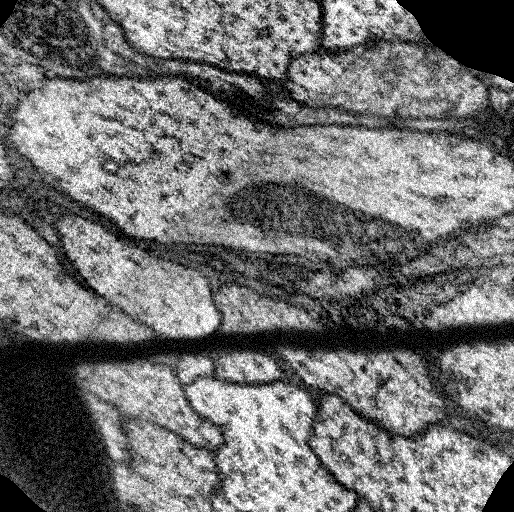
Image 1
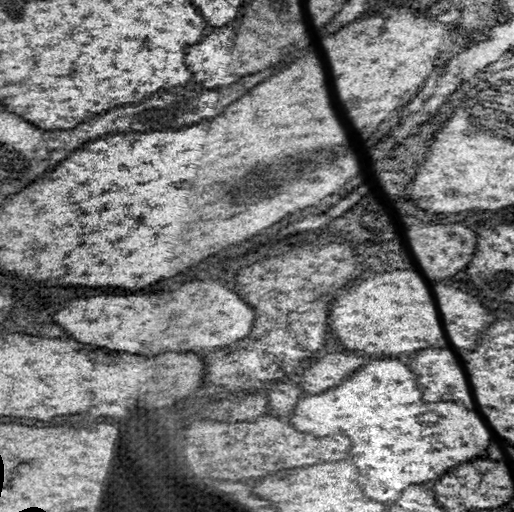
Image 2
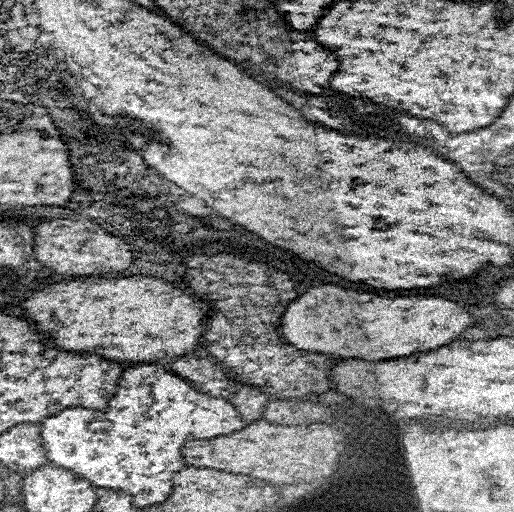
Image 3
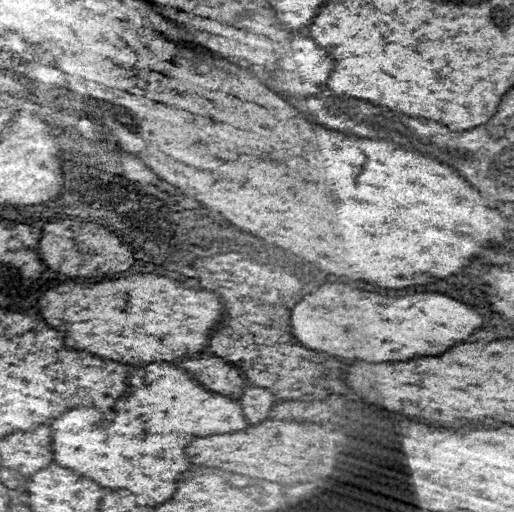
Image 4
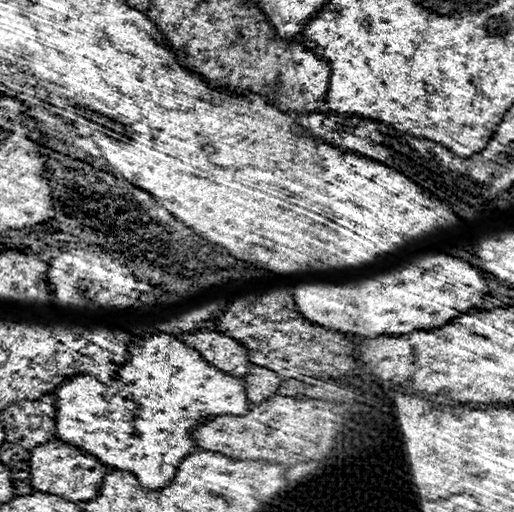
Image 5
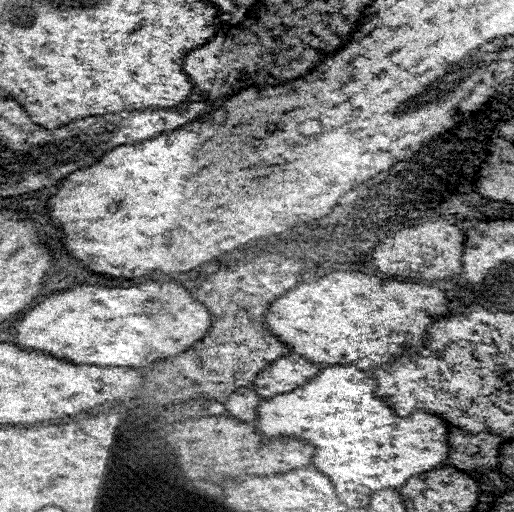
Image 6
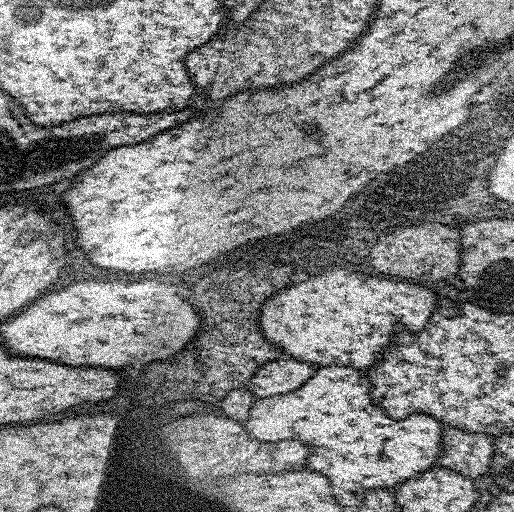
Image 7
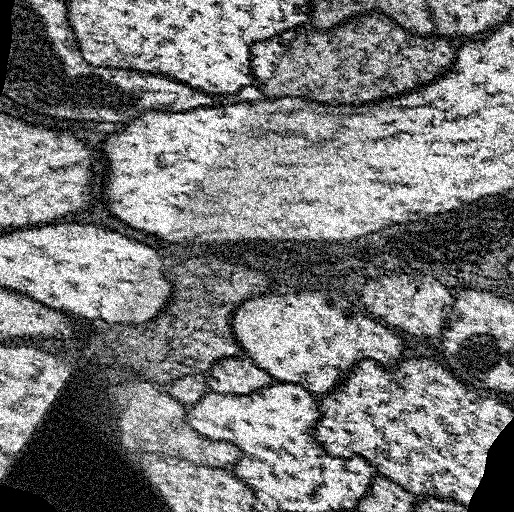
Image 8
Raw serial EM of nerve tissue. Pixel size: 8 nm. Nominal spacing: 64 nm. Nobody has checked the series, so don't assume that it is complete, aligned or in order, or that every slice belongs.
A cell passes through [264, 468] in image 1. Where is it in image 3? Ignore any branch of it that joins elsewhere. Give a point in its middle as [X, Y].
[154, 411]

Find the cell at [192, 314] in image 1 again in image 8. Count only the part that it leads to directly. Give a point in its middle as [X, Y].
[79, 269]

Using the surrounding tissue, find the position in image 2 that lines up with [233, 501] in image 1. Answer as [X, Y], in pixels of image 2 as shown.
[393, 486]

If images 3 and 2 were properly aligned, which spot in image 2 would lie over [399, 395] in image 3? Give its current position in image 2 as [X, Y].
[120, 392]

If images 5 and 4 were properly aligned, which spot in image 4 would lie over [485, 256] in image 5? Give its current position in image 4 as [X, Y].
[490, 297]

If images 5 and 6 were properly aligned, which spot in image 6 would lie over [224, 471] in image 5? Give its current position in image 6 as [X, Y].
[287, 486]

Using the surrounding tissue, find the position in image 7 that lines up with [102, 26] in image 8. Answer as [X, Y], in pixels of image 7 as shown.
[38, 86]

